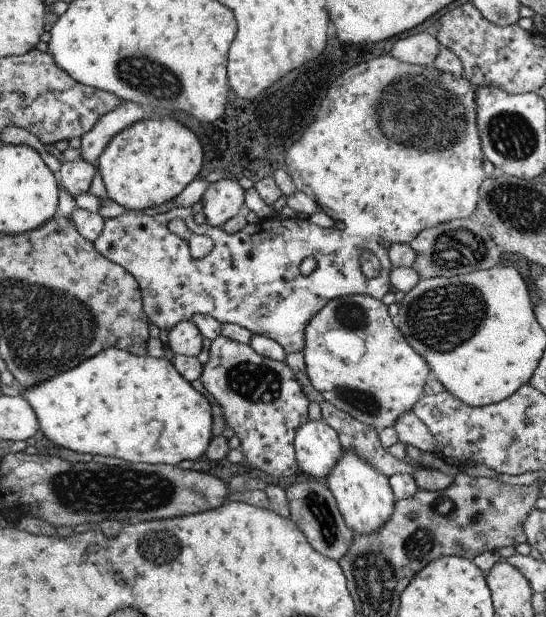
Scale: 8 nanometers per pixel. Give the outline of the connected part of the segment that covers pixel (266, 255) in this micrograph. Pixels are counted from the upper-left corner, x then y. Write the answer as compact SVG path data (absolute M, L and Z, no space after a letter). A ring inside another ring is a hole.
M192 207L173 208L167 213L147 215L141 211L129 210L118 217L104 219L103 231L95 239L96 249L107 260L121 265L138 282L142 293L143 310L148 321L159 330L171 331L181 321L190 321L191 317L207 315L219 324L237 324L251 334L263 335L277 341L286 354L303 352L305 349L305 329L309 321L333 299L351 295L367 295L382 301L391 289L389 271L392 264L388 251L383 244L368 241L360 236L351 236L337 228L323 229L308 219L271 217L259 223L248 223L238 233L227 233L222 226L213 227L195 222ZM172 219L183 219L187 229L195 235L204 235L213 239L211 253L201 259L190 254L188 242L168 229ZM370 251L380 261L381 271L377 277L367 278L361 269L361 254ZM307 257L314 257L317 266L308 276L302 275L300 265Z

